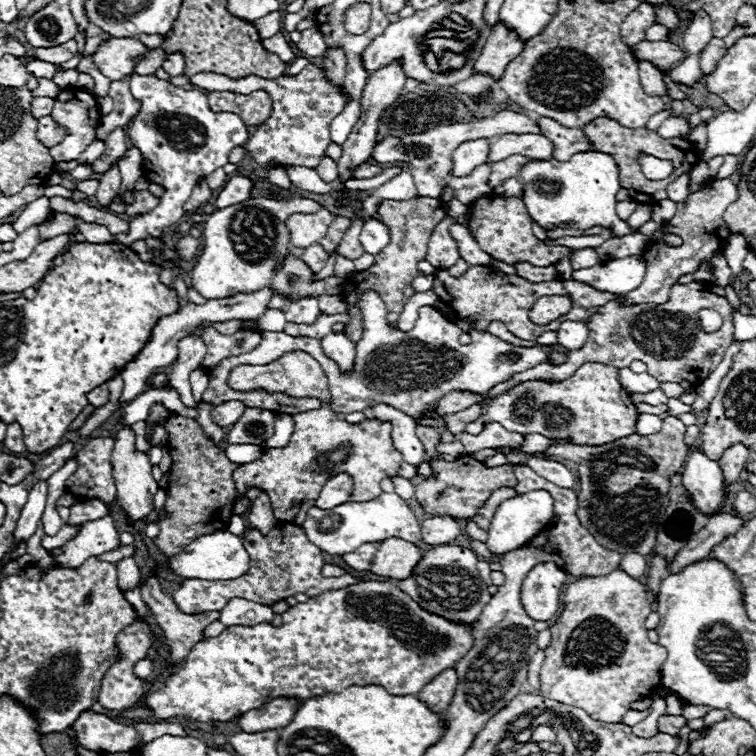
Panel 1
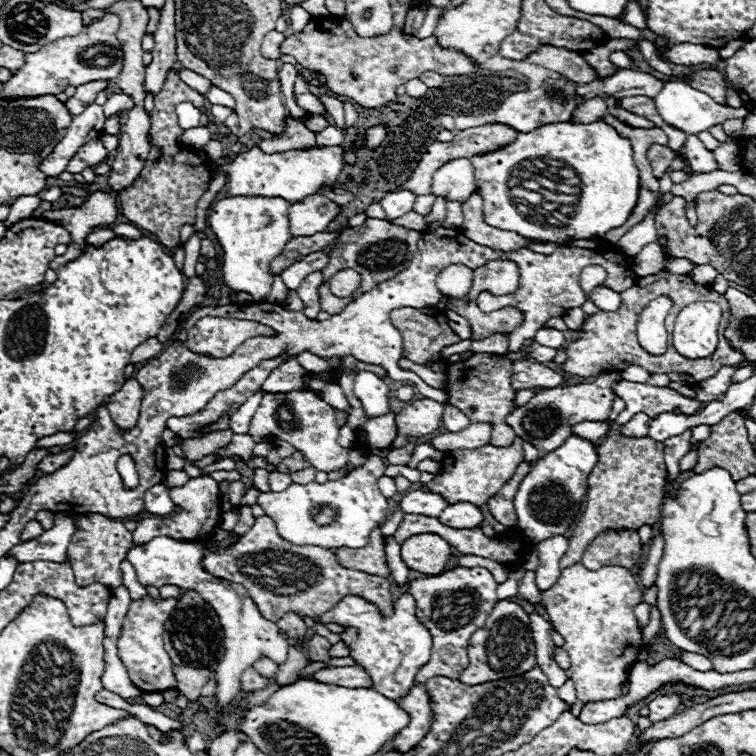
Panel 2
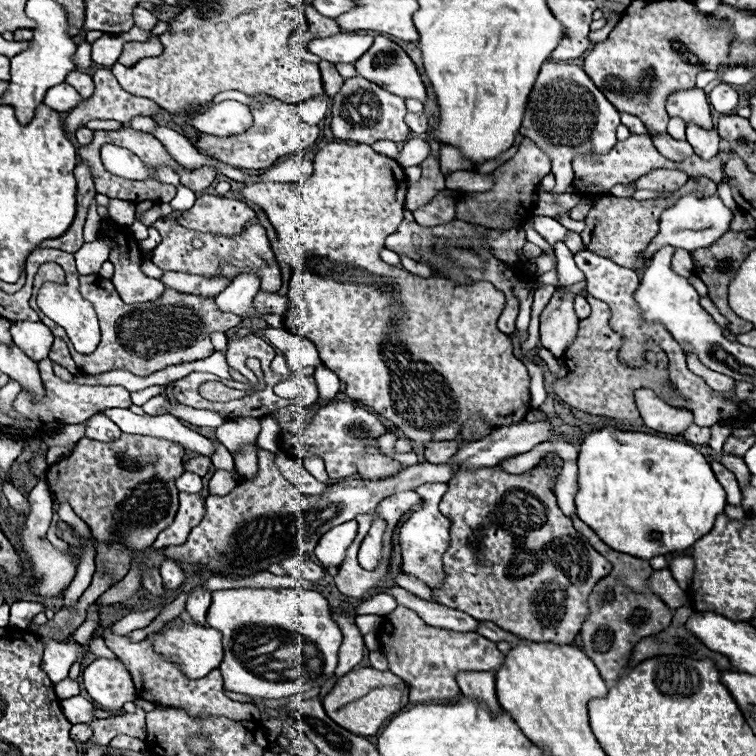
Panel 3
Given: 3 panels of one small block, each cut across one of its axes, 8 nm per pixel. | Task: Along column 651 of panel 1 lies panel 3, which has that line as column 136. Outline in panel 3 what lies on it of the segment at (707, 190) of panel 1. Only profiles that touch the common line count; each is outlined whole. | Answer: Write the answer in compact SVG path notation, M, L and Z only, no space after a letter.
M100 226L100 238L110 238L114 242L108 260L114 264L112 282L124 302L154 302L164 294L164 284L160 284L160 280L152 280L140 272L142 250L128 226Z

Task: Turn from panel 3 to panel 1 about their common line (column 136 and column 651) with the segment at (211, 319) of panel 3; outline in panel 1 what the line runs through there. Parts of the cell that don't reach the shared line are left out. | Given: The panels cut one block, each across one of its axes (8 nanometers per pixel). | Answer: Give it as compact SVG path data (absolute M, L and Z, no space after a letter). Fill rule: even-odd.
M692 282L692 284L674 284L670 290L670 298L664 304L640 304L640 306L618 306L618 302L608 302L602 306L594 316L588 318L590 336L586 344L576 350L568 352L568 362L562 366L550 366L548 362L530 368L528 372L520 372L512 376L512 380L498 384L492 388L490 396L502 394L508 388L526 382L526 380L566 380L586 362L600 362L614 368L626 368L632 360L642 360L648 366L648 374L652 374L660 382L680 382L690 380L696 382L700 378L706 380L710 372L720 364L726 348L732 344L732 328L722 328L720 334L706 334L700 328L698 312L702 308L712 308L722 312L724 320L730 320L732 308L724 296L720 286L708 282ZM708 354L714 354L708 358Z

